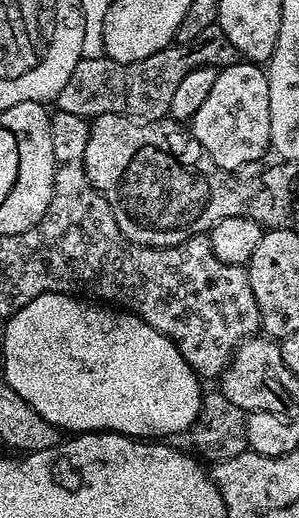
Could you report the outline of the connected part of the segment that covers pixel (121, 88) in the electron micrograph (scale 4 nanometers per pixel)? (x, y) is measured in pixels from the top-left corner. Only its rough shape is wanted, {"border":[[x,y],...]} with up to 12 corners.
{"border":[[219,26],[141,61],[80,59],[54,99],[84,117],[170,116],[195,67],[230,67]]}

